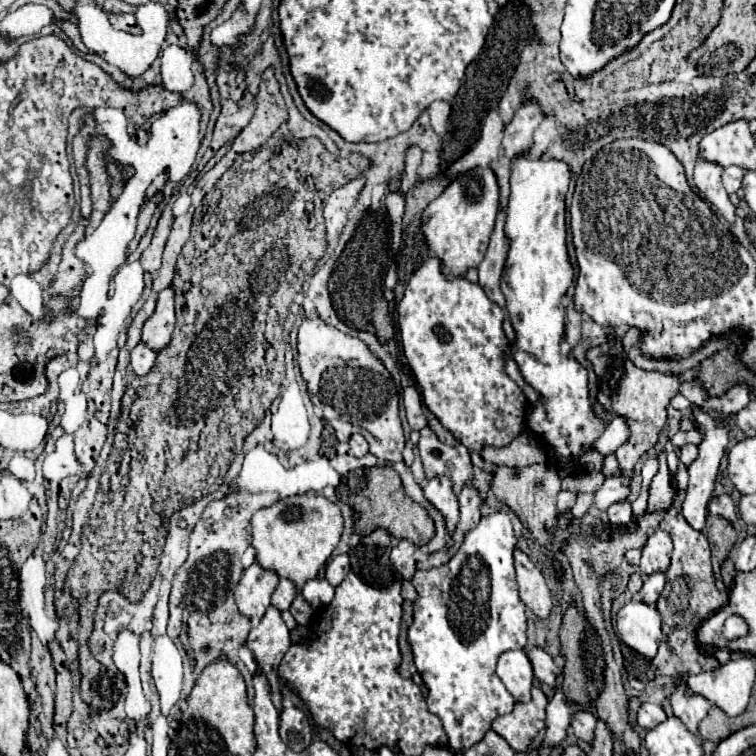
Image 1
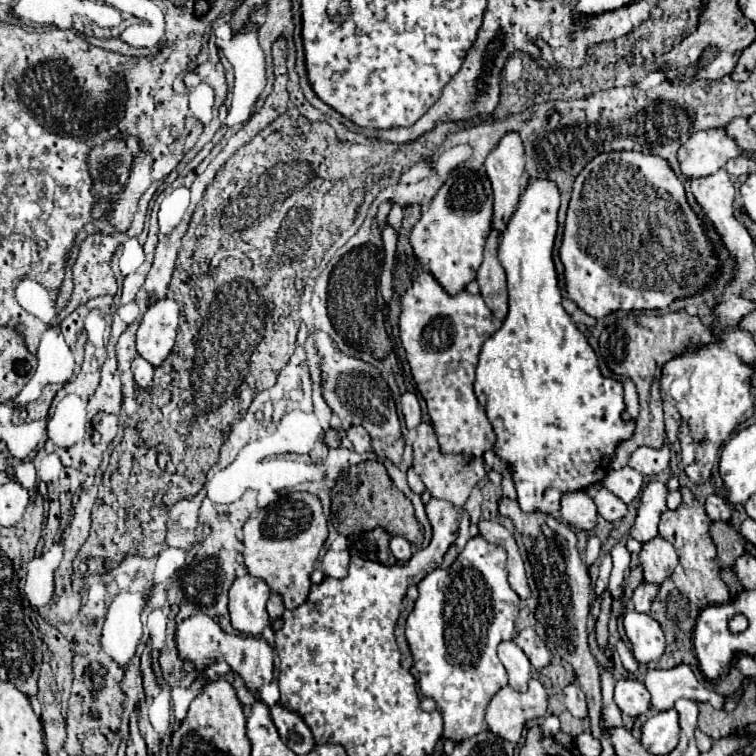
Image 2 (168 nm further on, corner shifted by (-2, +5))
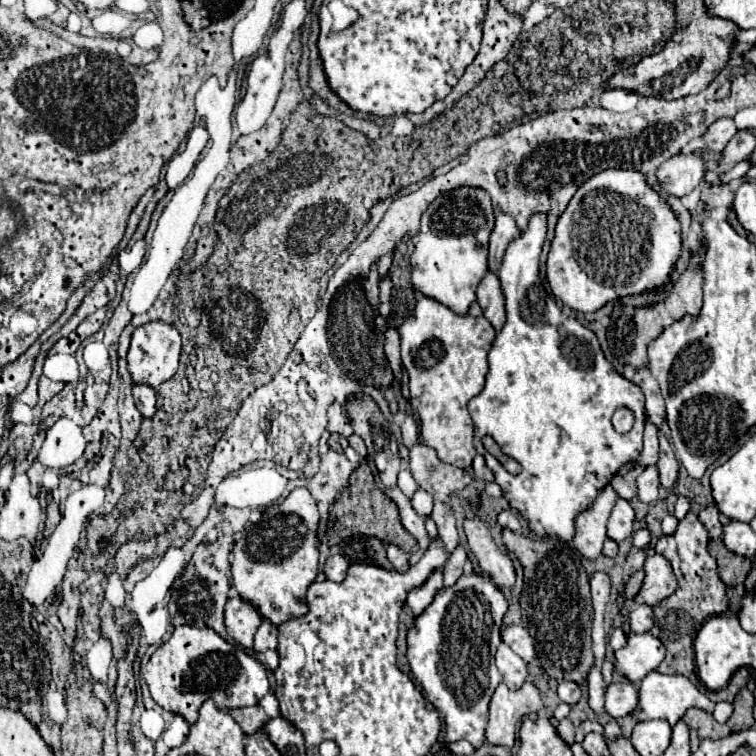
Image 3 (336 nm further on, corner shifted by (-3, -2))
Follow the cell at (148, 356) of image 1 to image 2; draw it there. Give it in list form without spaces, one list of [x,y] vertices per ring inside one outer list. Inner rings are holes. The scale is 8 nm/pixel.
[[[136,356],[132,362],[132,372],[134,372],[134,380],[138,382],[138,386],[148,388],[154,376],[154,366],[150,362],[146,362],[142,356]]]

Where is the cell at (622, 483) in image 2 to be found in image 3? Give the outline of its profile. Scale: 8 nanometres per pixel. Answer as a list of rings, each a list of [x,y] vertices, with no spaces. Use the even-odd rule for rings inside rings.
[[[647,467],[639,477],[637,477],[637,485],[639,485],[639,501],[643,503],[651,503],[657,501],[659,495],[659,471],[657,467]]]

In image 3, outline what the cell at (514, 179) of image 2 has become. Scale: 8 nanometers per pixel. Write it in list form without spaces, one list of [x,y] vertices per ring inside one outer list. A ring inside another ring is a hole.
[[[495,209],[495,217],[497,217],[497,221],[495,221],[495,229],[491,233],[491,241],[489,241],[489,269],[493,273],[499,271],[507,245],[519,235],[519,229],[517,229],[513,217],[507,217],[507,213],[503,213],[499,209]]]

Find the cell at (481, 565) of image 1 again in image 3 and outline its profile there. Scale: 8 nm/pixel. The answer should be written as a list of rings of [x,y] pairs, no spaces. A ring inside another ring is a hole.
[[[473,571],[459,577],[459,581],[449,587],[441,589],[435,595],[435,601],[425,609],[423,615],[415,619],[415,625],[407,633],[407,659],[411,665],[411,673],[417,685],[425,691],[427,699],[435,705],[445,721],[445,743],[455,741],[469,741],[475,749],[485,741],[485,727],[487,727],[487,707],[491,701],[493,691],[501,683],[501,673],[495,667],[495,651],[501,643],[501,627],[503,615],[507,613],[507,599],[499,591],[497,585],[491,585],[489,577],[483,573]]]

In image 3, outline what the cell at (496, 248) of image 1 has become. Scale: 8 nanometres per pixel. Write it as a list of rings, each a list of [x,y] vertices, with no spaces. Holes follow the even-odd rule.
[[[487,273],[479,287],[477,287],[477,303],[483,309],[485,319],[493,325],[493,329],[499,333],[505,323],[505,297],[499,285],[499,279],[495,273]]]

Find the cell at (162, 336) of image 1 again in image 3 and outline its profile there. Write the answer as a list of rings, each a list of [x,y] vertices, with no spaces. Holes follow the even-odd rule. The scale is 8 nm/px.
[[[153,321],[137,327],[131,337],[129,353],[127,353],[127,369],[131,375],[133,385],[149,385],[157,389],[163,381],[171,379],[179,367],[179,353],[181,353],[181,335],[179,331],[165,323],[165,321]]]

